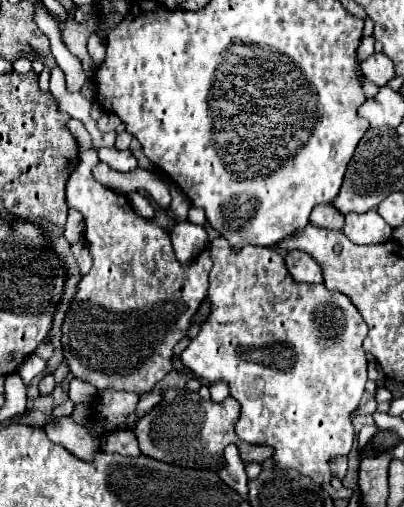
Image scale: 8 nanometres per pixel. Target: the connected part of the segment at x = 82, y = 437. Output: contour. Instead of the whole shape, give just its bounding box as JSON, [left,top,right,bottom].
[44,417,100,459]

